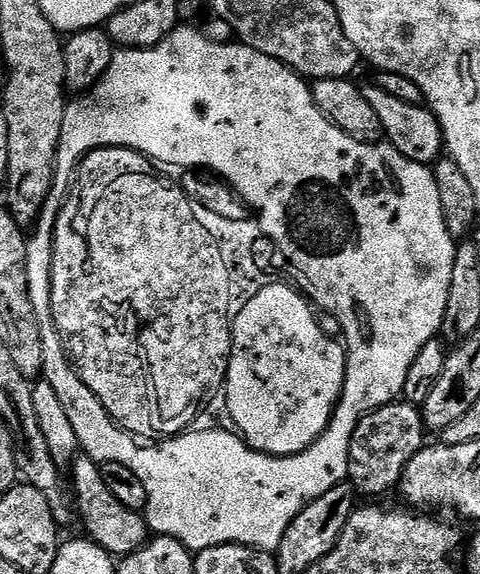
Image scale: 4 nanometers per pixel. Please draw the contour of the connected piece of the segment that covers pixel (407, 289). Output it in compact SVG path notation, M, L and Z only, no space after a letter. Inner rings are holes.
M178 26L170 36L163 38L163 42L159 42L154 48L127 48L114 51L111 62L105 68L105 73L98 78L97 83L88 92L78 95L66 103L61 123L61 137L57 147L57 167L53 169L53 189L49 191L49 196L42 204L40 212L37 213L37 218L33 221L31 231L27 236L27 290L31 294L31 306L35 306L35 318L39 322L39 334L43 338L41 376L51 386L51 390L55 390L59 403L63 406L63 411L66 412L67 418L71 418L71 426L75 430L75 438L80 451L91 457L96 464L119 462L123 466L135 470L135 478L139 478L139 482L143 482L143 490L147 490L147 502L143 509L143 515L150 531L158 536L175 538L183 547L188 548L194 554L224 544L241 544L245 548L256 548L259 552L276 553L279 542L283 542L283 534L287 530L287 526L291 526L291 522L295 522L298 514L311 502L315 502L315 498L319 498L319 494L327 494L327 490L348 481L351 434L355 434L355 426L359 426L359 422L368 412L374 412L375 409L384 404L394 403L404 393L407 370L411 370L411 362L415 362L419 350L423 350L423 346L427 346L427 342L440 333L443 310L447 310L447 294L451 290L451 269L455 267L458 241L454 240L452 234L447 230L447 222L443 222L443 206L439 203L439 190L435 187L432 167L419 162L411 162L411 158L403 158L403 154L399 154L399 150L395 150L393 145L388 142L373 143L377 142L366 142L364 139L349 135L341 128L336 128L319 110L319 106L315 106L312 87L283 62L279 62L267 54L259 54L259 50L249 48L240 42L216 44L206 40L205 35L196 27ZM119 144L138 144L139 152L153 152L161 160L173 159L198 166L211 166L217 172L218 177L228 177L231 186L241 188L242 197L249 196L253 199L254 206L261 208L261 221L264 229L269 234L275 234L280 248L285 248L285 253L300 266L301 272L311 274L315 278L317 296L321 296L321 303L327 305L328 308L333 308L333 313L337 319L337 328L339 332L342 332L340 335L343 337L345 345L345 385L341 391L341 399L337 402L337 408L333 411L333 417L329 420L329 425L307 450L294 456L269 456L266 452L256 452L254 448L250 448L233 430L226 435L222 435L220 430L203 430L202 432L185 430L180 434L173 435L171 435L170 430L159 430L154 433L138 432L134 436L133 433L125 431L109 417L103 402L99 402L99 398L91 392L76 372L52 318L53 234L57 216L65 197L69 194L71 181L74 179L78 164L89 152L93 152L97 148L117 147Z

